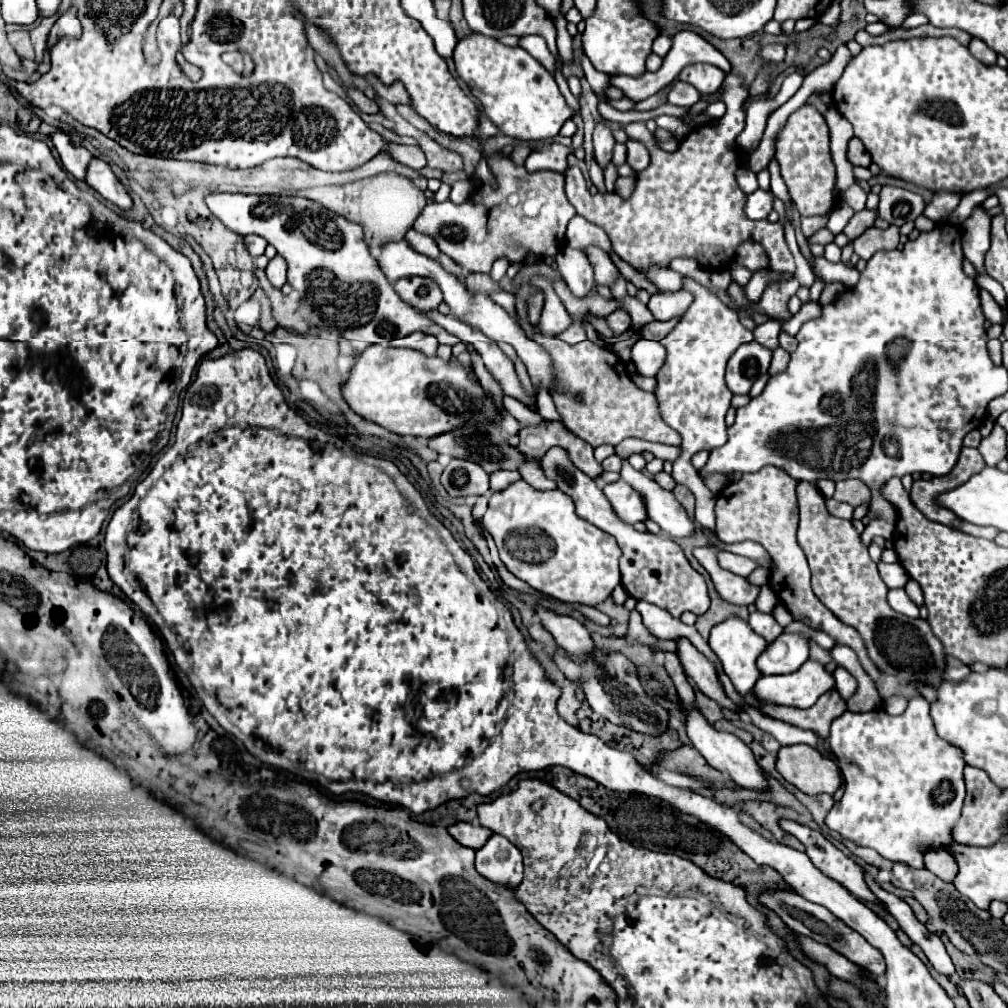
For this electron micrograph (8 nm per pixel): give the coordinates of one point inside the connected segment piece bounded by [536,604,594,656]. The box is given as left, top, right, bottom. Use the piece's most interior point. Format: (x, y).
(569, 634)

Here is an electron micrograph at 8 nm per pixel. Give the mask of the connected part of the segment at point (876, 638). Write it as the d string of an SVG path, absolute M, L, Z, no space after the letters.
M800 482L798 484L798 506L800 506L800 526L798 526L798 544L804 550L810 570L812 570L812 590L818 596L818 600L844 624L856 628L868 648L870 660L878 666L880 672L884 674L892 674L910 682L924 682L930 684L934 688L938 688L942 684L942 672L944 672L944 646L942 642L932 634L930 626L926 620L912 620L904 614L894 612L888 602L886 602L886 594L888 588L882 582L880 574L878 574L878 566L876 562L872 562L872 558L868 556L868 548L862 544L860 534L856 532L852 520L842 520L832 516L826 510L824 504L824 496L816 490L814 484L810 482Z

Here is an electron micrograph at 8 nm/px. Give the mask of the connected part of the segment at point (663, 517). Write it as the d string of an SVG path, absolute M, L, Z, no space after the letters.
M622 458L620 474L624 482L642 492L650 520L654 520L666 534L670 534L672 538L686 538L696 532L692 518L688 516L686 508L674 498L672 492L660 488L654 480L634 470L626 458Z

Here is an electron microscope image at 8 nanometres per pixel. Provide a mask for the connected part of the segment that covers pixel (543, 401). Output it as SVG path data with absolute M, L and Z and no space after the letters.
M538 392L538 414L542 418L546 418L546 420L564 424L560 414L558 414L558 410L556 410L556 406L554 406L554 400L550 396L546 396L546 392Z

